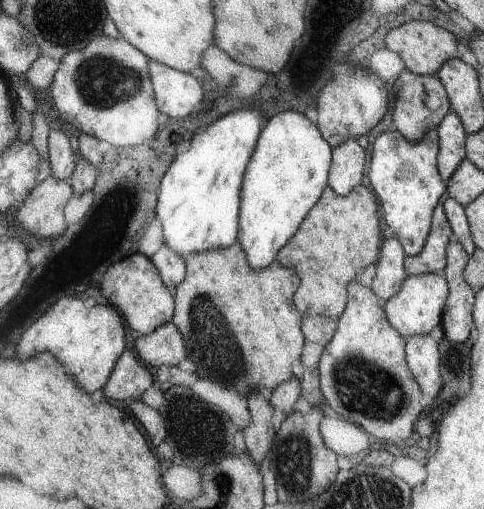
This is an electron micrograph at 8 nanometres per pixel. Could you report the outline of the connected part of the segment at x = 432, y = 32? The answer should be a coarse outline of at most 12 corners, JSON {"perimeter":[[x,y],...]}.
{"perimeter":[[427,21],[392,28],[383,47],[416,75],[459,58],[457,40]]}

